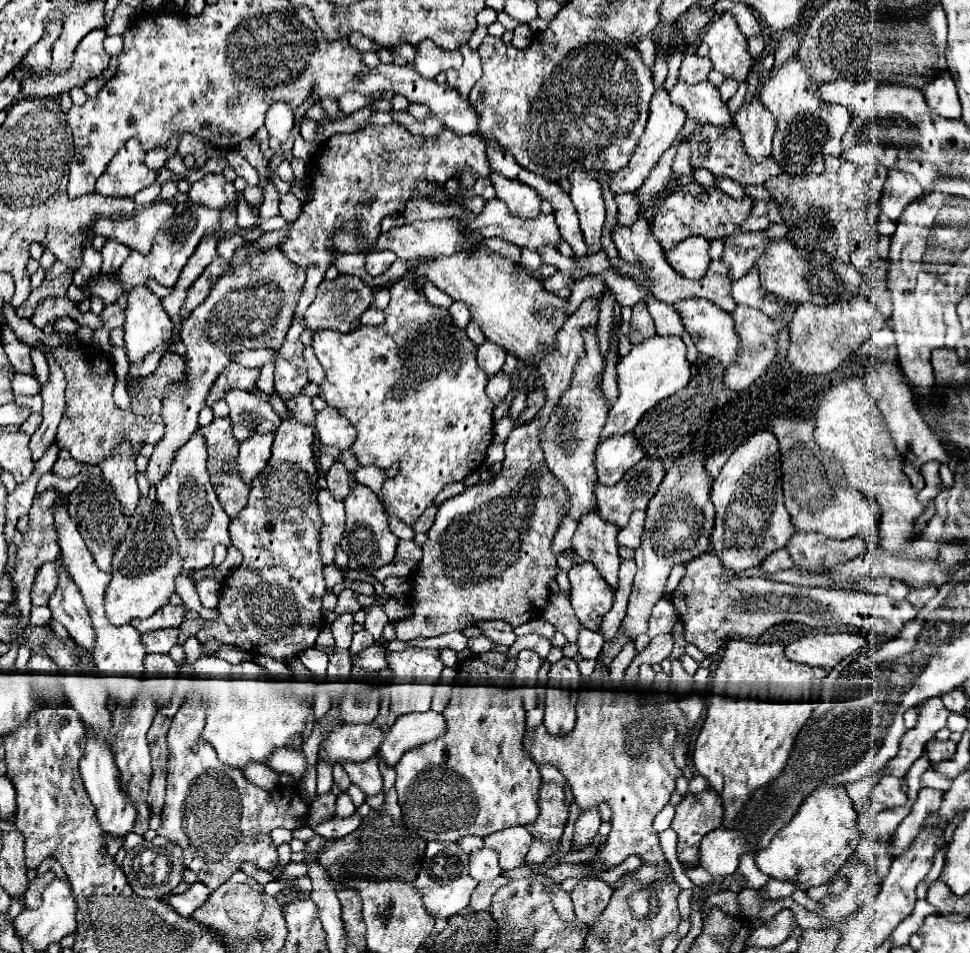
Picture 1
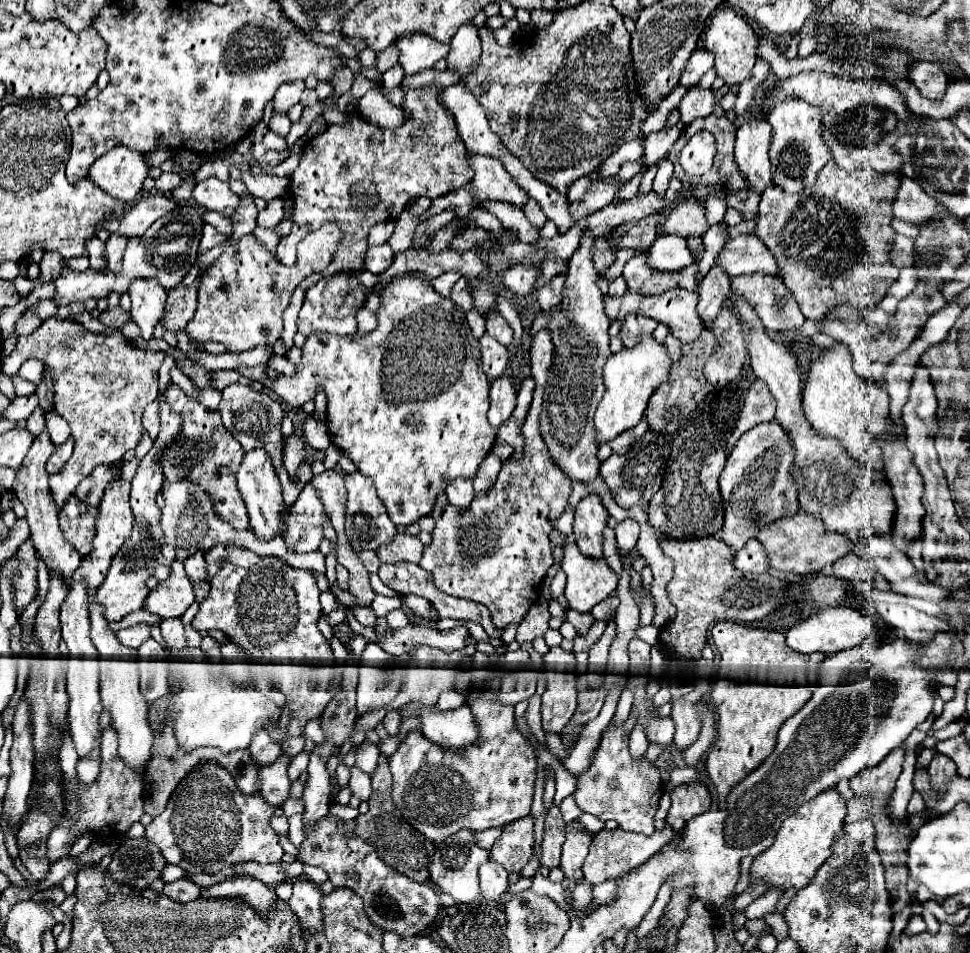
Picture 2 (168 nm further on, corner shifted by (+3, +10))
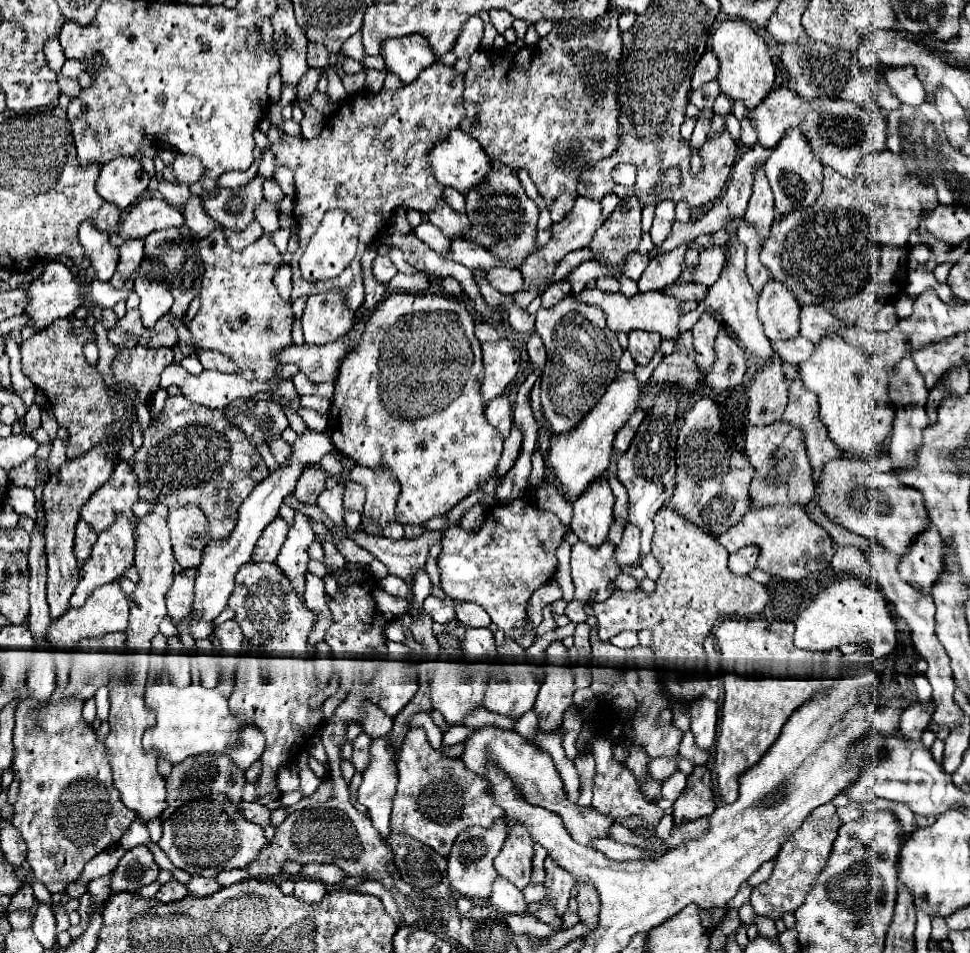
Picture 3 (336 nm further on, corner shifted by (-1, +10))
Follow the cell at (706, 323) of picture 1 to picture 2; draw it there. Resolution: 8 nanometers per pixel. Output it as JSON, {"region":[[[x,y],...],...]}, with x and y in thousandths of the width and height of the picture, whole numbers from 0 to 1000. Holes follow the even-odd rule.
{"region":[[[691,303],[691,305],[687,305],[687,307],[678,310],[678,312],[674,312],[674,310],[660,310],[660,307],[652,307],[652,305],[645,305],[641,312],[623,310],[623,326],[625,326],[629,337],[635,337],[635,335],[641,337],[649,328],[664,331],[664,333],[670,333],[670,335],[687,341],[691,345],[691,349],[697,356],[701,356],[703,360],[715,358],[715,354],[720,354],[720,349],[724,347],[724,337],[720,337],[718,320],[720,320],[718,305],[707,305],[707,303]]]}

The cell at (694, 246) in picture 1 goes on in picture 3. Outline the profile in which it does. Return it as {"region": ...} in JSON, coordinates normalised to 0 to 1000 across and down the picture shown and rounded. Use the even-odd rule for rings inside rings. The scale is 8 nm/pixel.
{"region":[[[701,257],[689,265],[680,265],[680,268],[672,270],[666,284],[662,286],[662,291],[658,295],[660,305],[662,307],[678,305],[678,303],[685,303],[687,299],[695,297],[701,291],[701,286],[707,282],[707,276],[705,276],[707,261],[709,261],[709,257]]]}

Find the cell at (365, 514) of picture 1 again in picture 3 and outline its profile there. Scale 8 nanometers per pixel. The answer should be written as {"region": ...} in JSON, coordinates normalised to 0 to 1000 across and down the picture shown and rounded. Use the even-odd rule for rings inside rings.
{"region":[[[367,488],[361,503],[377,513],[377,528],[373,534],[371,555],[379,561],[394,561],[394,557],[408,547],[408,524],[412,517],[410,505],[396,492],[381,492]]]}

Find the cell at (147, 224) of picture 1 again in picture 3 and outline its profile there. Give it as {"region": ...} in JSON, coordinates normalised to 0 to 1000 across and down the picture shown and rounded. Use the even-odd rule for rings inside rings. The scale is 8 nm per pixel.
{"region":[[[148,209],[130,224],[122,247],[128,251],[148,251],[157,242],[186,238],[188,234],[190,228],[184,217],[171,213],[169,209]]]}

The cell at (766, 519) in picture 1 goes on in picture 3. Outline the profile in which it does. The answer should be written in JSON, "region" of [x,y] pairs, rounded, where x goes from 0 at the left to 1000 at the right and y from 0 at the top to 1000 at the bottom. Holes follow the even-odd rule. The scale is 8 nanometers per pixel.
{"region":[[[800,442],[790,448],[771,448],[767,461],[767,473],[777,490],[779,498],[773,505],[773,534],[786,534],[794,530],[833,530],[839,519],[837,490],[831,477],[827,452],[810,442]]]}

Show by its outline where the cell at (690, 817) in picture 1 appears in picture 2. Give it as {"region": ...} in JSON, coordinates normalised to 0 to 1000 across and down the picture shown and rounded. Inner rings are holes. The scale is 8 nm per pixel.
{"region":[[[722,820],[703,822],[703,824],[695,826],[691,836],[693,836],[693,847],[689,851],[687,864],[691,864],[699,876],[703,874],[705,866],[713,857],[728,853],[732,849],[732,843],[734,843],[728,824]]]}

